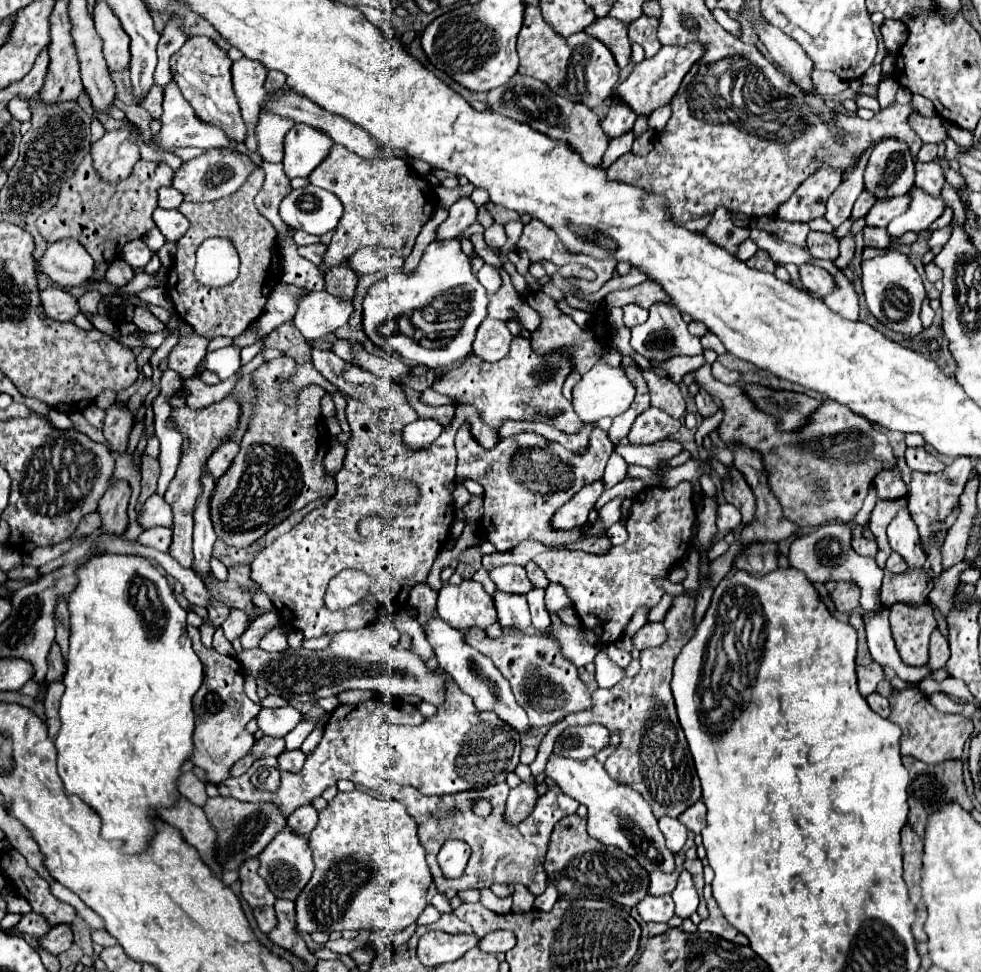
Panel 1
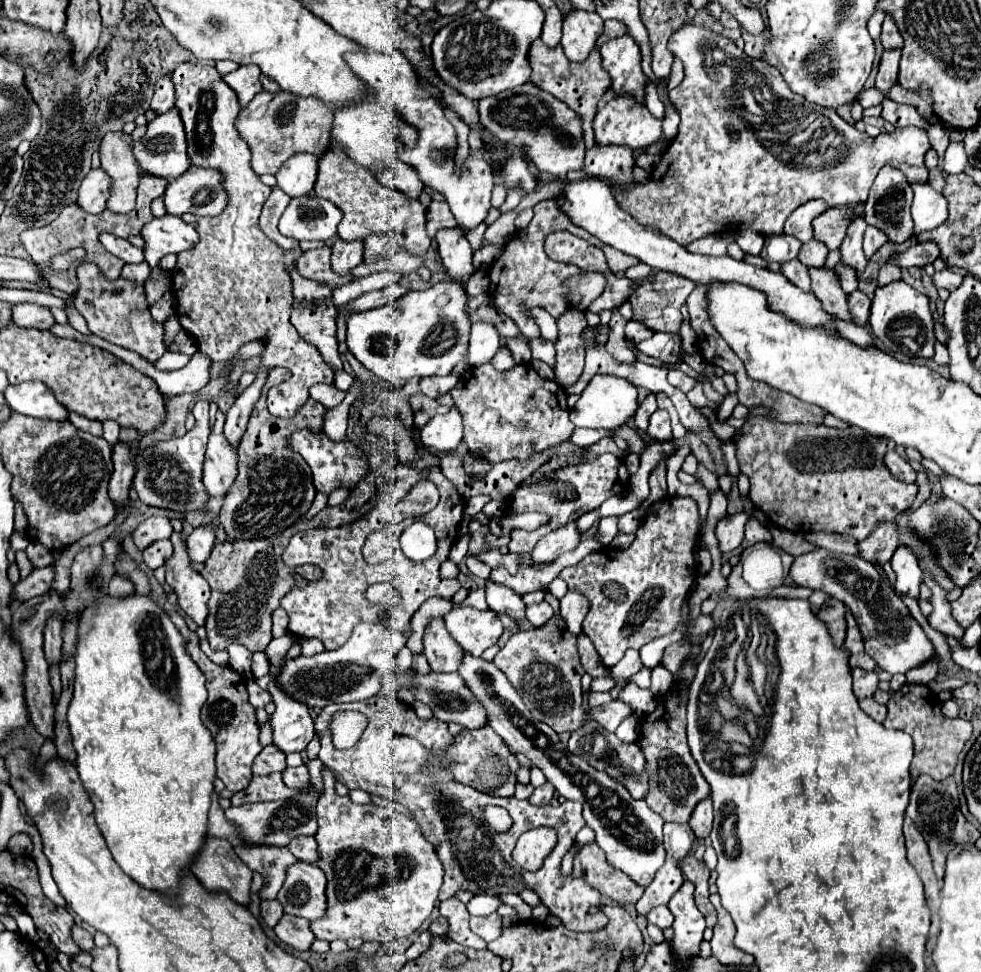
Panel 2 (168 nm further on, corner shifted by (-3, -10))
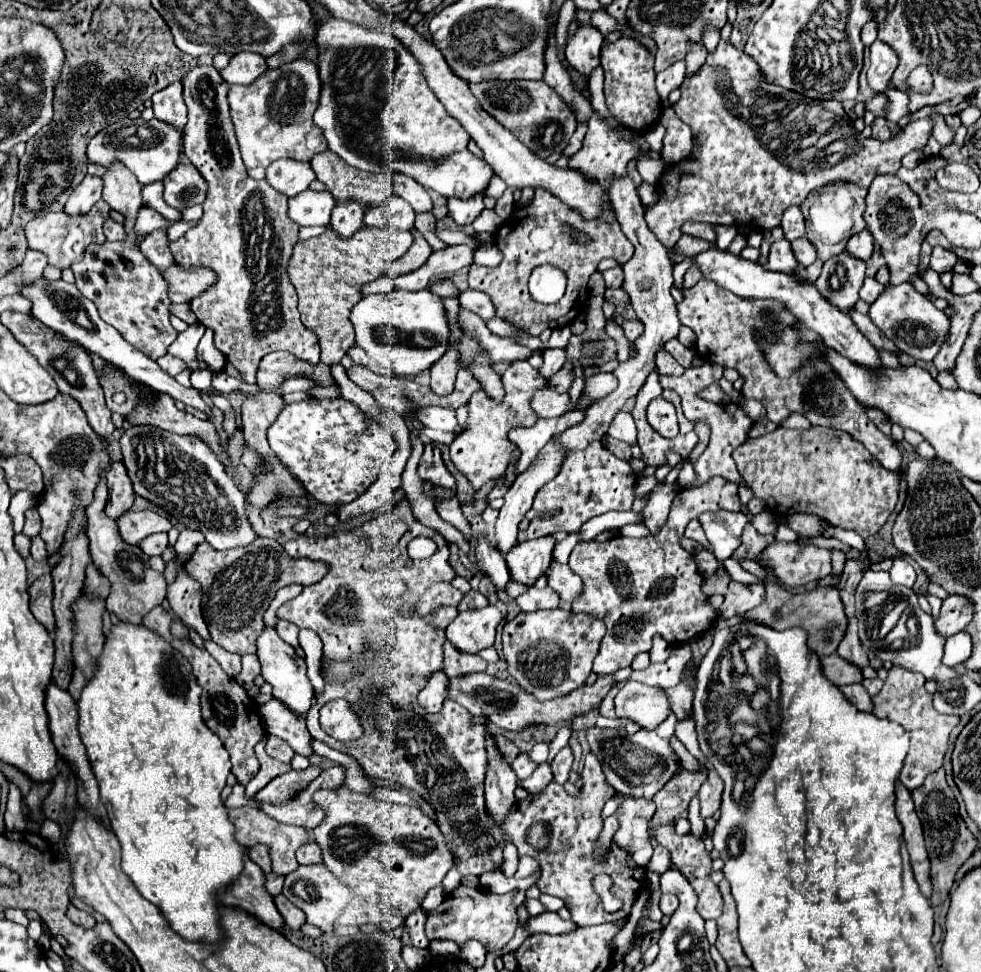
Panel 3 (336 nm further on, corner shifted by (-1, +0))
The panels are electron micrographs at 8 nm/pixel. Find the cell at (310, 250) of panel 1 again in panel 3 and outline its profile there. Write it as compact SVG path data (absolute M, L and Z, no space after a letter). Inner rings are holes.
M365 226L349 240L341 240L331 228L327 228L327 232L317 238L297 242L287 274L299 294L303 324L319 336L323 364L339 364L347 350L355 344L349 312L361 300L361 284L385 276L389 272L389 264L401 258L409 250L411 242L411 232L401 232L395 228L375 230Z

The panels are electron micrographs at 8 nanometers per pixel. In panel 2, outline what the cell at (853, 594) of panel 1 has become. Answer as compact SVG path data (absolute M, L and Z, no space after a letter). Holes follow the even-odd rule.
M831 598L827 602L827 606L823 606L819 612L817 612L817 618L827 626L835 646L843 646L843 640L845 640L845 630L847 630L847 624L845 624L845 604Z

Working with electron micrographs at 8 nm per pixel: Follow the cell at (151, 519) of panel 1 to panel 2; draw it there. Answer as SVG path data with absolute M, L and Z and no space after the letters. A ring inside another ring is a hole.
M153 516L153 518L147 518L143 520L135 530L133 530L133 542L139 550L145 550L147 546L151 546L153 542L157 540L163 540L163 538L169 538L173 534L173 528L171 528L171 522L167 518L159 518L159 516Z

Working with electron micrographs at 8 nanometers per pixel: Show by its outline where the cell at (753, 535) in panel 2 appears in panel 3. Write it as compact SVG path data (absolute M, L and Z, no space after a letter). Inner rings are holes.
M747 524L745 530L743 530L743 542L733 552L731 558L735 558L735 560L739 560L739 558L751 558L751 560L755 560L767 548L767 544L773 544L773 542L775 542L775 538L771 534L763 536L763 534L759 534L753 528L753 524Z

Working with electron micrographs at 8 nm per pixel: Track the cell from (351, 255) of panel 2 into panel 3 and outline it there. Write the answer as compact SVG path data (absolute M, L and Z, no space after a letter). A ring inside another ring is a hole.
M337 204L331 212L331 228L341 238L351 238L363 226L363 214L361 204Z

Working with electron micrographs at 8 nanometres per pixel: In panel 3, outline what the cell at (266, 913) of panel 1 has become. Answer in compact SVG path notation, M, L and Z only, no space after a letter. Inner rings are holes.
M267 874L267 882L265 882L265 890L271 894L271 896L279 896L281 894L281 888L283 888L283 876L277 876L277 874Z

